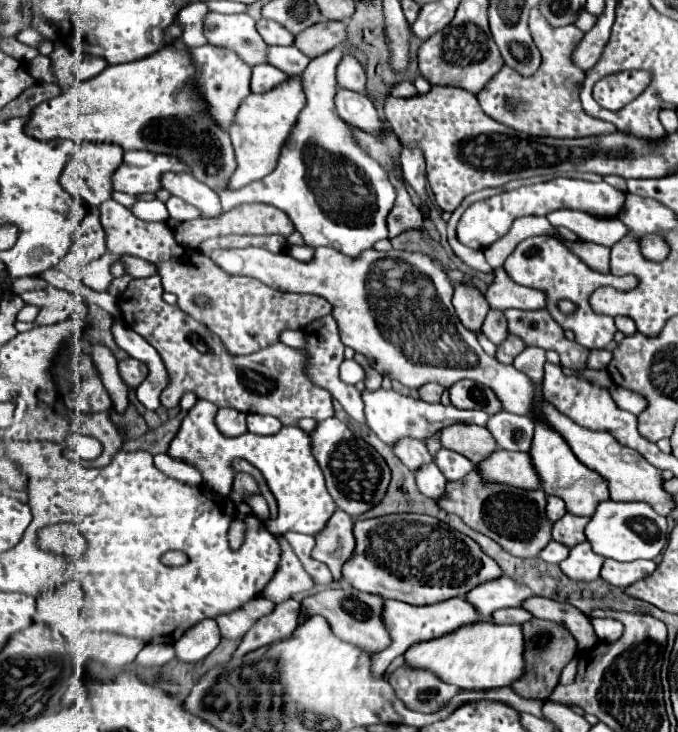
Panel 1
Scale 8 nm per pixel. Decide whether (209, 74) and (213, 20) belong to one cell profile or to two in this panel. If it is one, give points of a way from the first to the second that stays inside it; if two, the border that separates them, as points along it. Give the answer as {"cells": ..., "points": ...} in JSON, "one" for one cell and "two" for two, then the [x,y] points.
{"cells":"two","points":[[207,43],[231,49],[234,53],[237,53],[237,56],[241,57],[241,60],[245,61],[245,64],[253,68]]}

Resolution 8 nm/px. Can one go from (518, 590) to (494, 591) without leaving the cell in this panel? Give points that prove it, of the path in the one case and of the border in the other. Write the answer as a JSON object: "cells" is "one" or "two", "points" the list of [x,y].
{"cells":"one","points":[[506,590]]}

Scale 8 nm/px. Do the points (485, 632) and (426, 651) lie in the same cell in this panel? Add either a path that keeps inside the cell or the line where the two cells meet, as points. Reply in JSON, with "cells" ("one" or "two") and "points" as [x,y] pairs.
{"cells":"one","points":[[457,648]]}

